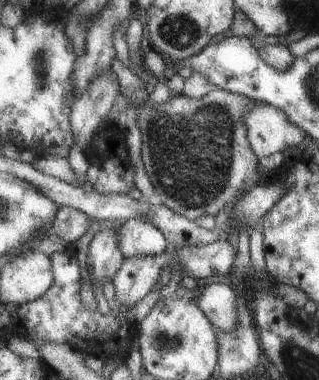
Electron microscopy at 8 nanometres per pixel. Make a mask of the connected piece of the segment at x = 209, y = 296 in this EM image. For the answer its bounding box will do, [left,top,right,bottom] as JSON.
[196,283,238,331]

